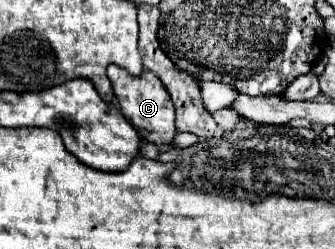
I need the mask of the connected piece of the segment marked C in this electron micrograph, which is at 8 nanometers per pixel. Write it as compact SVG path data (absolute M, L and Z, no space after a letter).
M118 65L108 67L108 79L112 83L114 95L120 101L120 109L124 117L138 129L142 139L152 141L156 145L170 143L174 139L176 127L174 127L174 105L170 101L168 91L162 87L162 81L152 71L142 71L142 75L134 77L126 69Z

